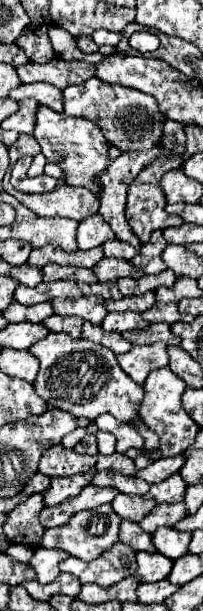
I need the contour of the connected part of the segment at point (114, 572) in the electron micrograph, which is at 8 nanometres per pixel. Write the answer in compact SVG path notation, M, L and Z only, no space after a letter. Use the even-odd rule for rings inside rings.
M117 542L109 550L105 550L101 554L101 558L97 558L93 562L81 562L71 556L71 558L63 560L59 564L59 568L61 568L61 572L69 572L75 578L79 578L81 584L93 582L93 584L107 588L107 586L117 584L123 578L133 576L137 562L135 562L135 552L129 546Z

